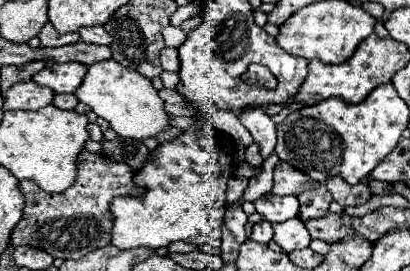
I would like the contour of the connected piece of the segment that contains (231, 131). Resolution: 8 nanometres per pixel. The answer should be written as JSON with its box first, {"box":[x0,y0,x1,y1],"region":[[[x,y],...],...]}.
{"box":[210,111,253,147],"region":[[[217,111],[210,117],[211,123],[218,131],[223,131],[227,135],[231,135],[235,141],[243,141],[245,147],[249,147],[253,143],[253,137],[249,135],[249,131],[239,123],[235,113],[227,113],[227,111]]]}

